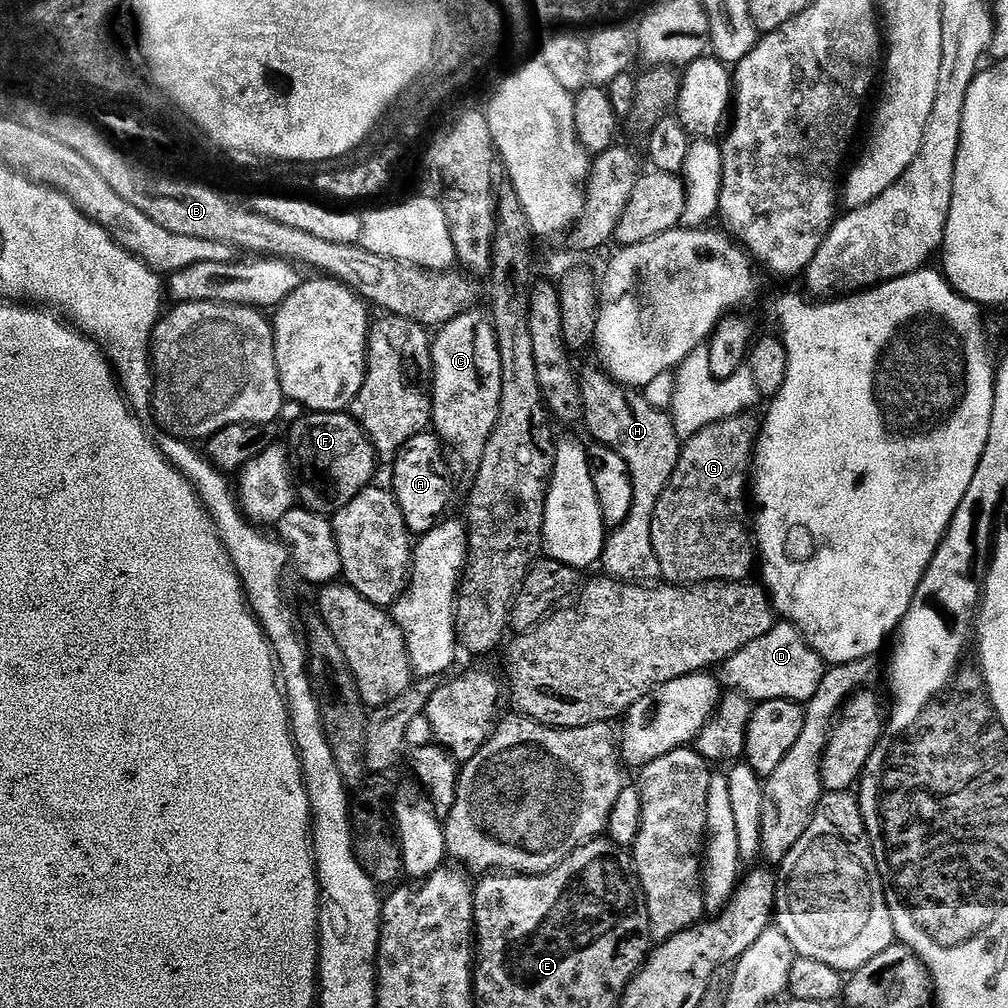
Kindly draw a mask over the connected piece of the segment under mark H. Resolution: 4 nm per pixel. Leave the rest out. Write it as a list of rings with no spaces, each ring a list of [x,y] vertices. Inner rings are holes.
[[[595,367],[586,369],[579,381],[584,401],[582,424],[588,427],[595,443],[604,444],[622,456],[633,482],[633,505],[629,516],[621,525],[611,529],[604,544],[603,571],[614,580],[656,582],[661,575],[652,537],[654,510],[678,467],[682,441],[667,411],[652,406],[643,391],[620,384],[603,367]]]

